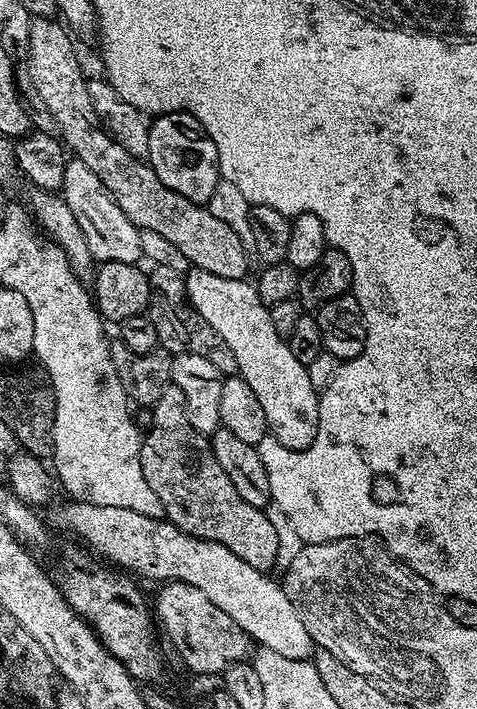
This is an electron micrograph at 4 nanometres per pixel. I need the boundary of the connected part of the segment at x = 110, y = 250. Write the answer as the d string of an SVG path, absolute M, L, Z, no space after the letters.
M72 158L65 163L64 177L62 178L62 195L66 205L70 206L70 211L74 214L74 219L78 222L79 229L85 235L90 254L96 262L100 264L105 264L106 262L141 263L141 229L136 228L134 222L130 222L130 218L126 218L126 214L122 214L122 206L118 206L118 202L114 202L114 198L106 190L106 186L102 186L102 182L98 182L97 176L90 171L90 166L86 166L86 162Z

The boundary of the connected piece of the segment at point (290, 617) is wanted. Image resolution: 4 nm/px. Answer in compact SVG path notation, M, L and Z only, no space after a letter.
M68 498L65 501L65 504L53 506L53 522L68 532L77 532L96 551L113 560L110 562L119 569L127 570L129 573L137 572L148 580L156 580L155 582L169 580L186 582L202 590L202 594L206 594L206 598L210 598L210 602L214 602L218 610L230 614L230 618L234 618L234 622L242 626L249 641L255 642L259 647L275 650L278 654L295 660L307 660L313 655L312 639L306 626L302 626L302 618L298 618L298 610L294 610L294 602L290 602L283 583L279 579L271 580L267 571L250 566L250 562L242 562L238 554L231 553L230 550L226 550L226 546L218 542L210 542L186 534L181 528L175 528L166 518L150 518L146 514L138 514L138 510L130 510L122 506L98 506L75 498Z

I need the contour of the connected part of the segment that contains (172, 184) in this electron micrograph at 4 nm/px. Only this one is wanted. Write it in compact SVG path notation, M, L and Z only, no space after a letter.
M167 112L151 121L146 163L158 178L162 178L167 188L174 190L174 194L182 194L182 198L190 198L190 202L195 204L207 205L210 194L214 194L214 186L218 186L222 179L214 142L198 118L188 112Z

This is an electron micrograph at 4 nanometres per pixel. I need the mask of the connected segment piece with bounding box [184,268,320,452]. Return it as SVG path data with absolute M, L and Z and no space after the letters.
M192 268L184 285L188 301L206 322L210 322L210 326L214 326L218 338L230 346L234 362L238 362L239 376L248 383L250 390L254 390L258 402L262 402L270 435L282 446L301 452L316 437L320 398L317 388L310 382L308 365L298 362L298 358L290 354L287 339L274 330L269 305L258 298L255 287L247 279L218 278L218 274Z

